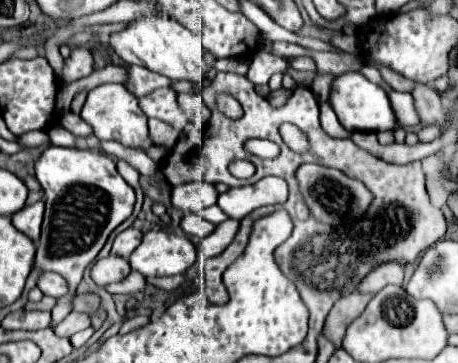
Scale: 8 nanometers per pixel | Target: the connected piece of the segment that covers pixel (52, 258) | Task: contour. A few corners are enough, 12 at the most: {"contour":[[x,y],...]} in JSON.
{"contour":[[48,146],[36,160],[44,222],[36,268],[71,284],[134,210],[104,152]]}

